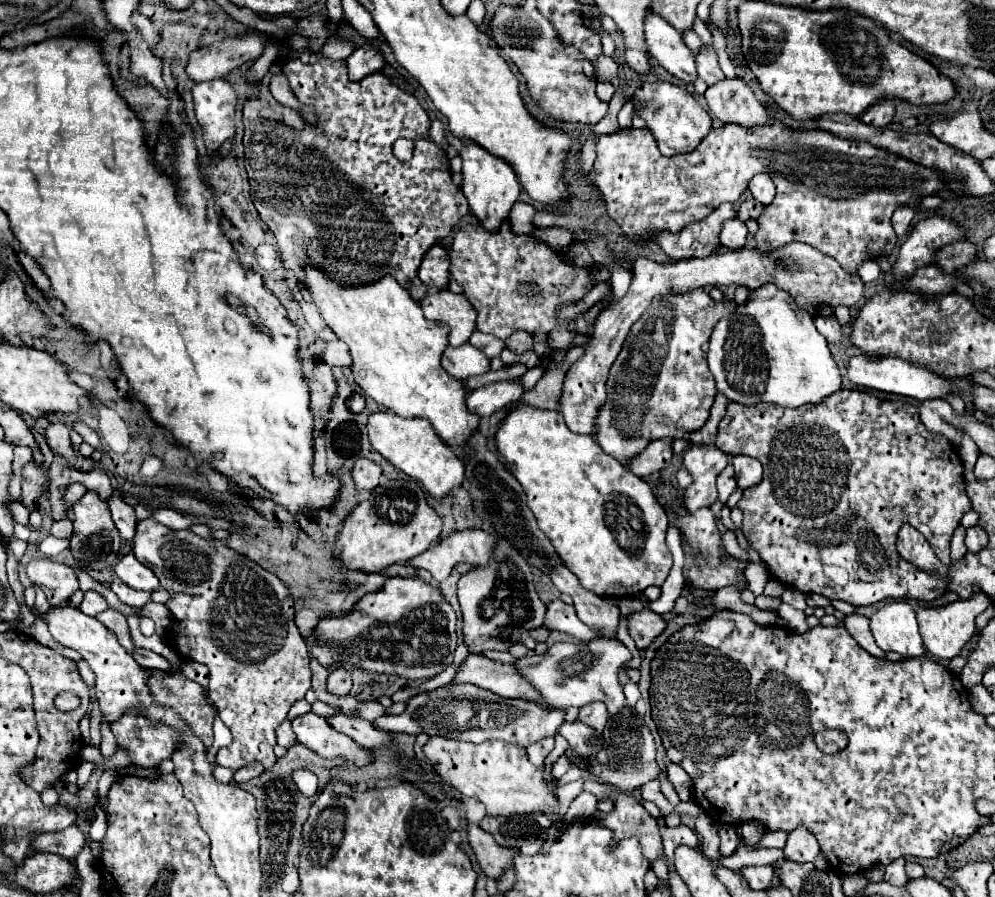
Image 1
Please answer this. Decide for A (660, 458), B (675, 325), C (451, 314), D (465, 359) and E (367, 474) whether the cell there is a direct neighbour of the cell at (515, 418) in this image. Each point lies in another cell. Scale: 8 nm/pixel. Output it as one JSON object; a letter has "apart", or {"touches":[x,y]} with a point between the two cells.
{"A":{"touches":[634,473]},"B":{"touches":[607,453]},"C":"apart","D":"apart","E":"apart"}

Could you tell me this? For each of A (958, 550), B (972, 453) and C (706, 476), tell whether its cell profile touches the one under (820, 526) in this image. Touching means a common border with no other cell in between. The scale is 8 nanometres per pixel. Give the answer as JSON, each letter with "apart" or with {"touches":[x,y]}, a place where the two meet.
{"A":{"touches":[950,542]},"B":{"touches":[962,460]},"C":{"touches":[721,450]}}

